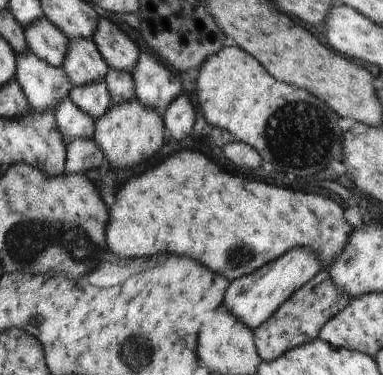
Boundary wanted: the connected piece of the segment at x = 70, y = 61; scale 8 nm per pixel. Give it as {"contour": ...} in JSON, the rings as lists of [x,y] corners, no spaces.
{"contour":[[[76,38],[69,40],[68,52],[62,68],[74,86],[84,86],[106,77],[109,65],[102,58],[97,43],[93,39]]]}

